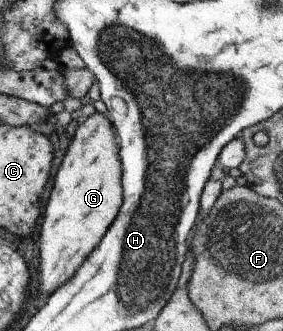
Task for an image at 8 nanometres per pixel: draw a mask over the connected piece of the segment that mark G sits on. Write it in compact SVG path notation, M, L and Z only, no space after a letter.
M105 113L89 115L76 128L63 161L55 174L53 189L39 230L39 292L53 294L63 286L85 258L97 248L123 204L119 144L113 124Z

